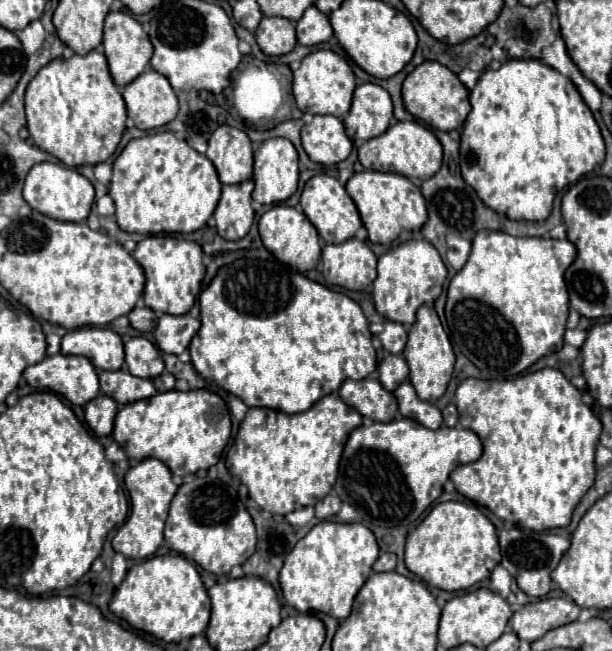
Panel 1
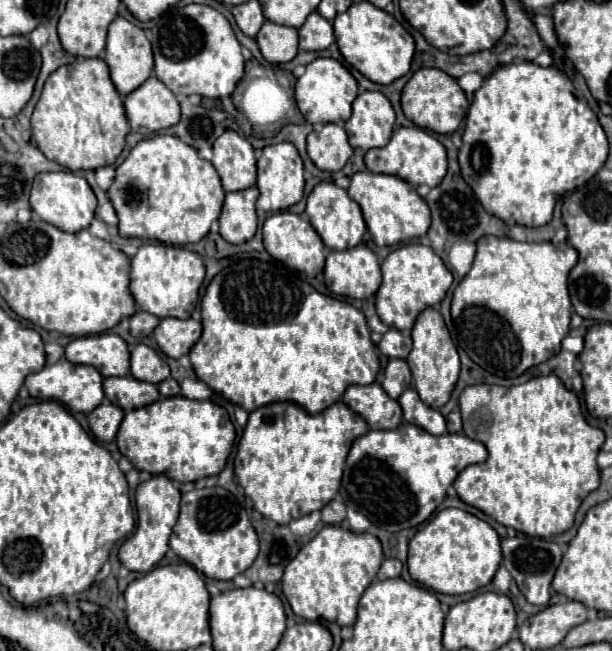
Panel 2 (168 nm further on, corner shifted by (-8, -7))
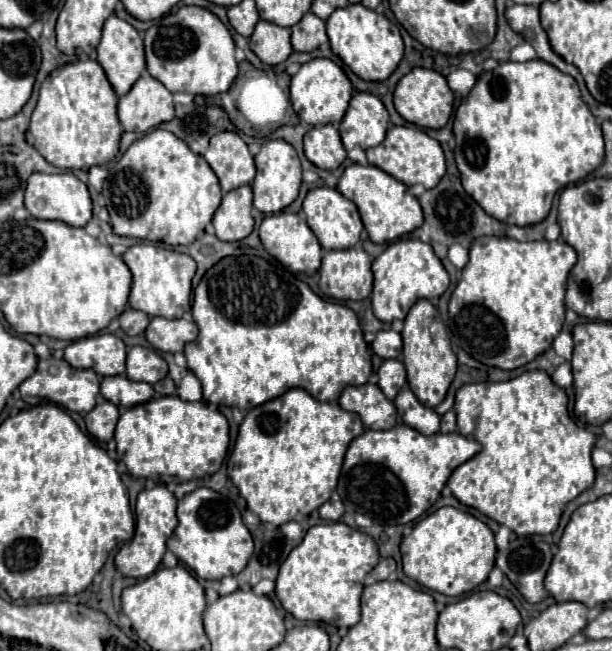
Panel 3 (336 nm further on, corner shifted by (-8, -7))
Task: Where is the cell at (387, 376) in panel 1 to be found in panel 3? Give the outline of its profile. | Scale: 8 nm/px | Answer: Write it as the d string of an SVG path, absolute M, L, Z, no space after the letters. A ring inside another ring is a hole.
M386 359L378 369L378 387L388 399L394 399L402 387L406 387L406 369L398 359Z

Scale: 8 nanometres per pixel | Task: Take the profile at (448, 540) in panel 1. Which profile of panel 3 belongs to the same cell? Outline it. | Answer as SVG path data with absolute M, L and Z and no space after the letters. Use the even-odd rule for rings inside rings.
M440 507L414 525L412 533L402 539L400 553L402 569L410 579L430 591L458 597L486 581L494 567L496 543L494 533L484 521L454 507Z

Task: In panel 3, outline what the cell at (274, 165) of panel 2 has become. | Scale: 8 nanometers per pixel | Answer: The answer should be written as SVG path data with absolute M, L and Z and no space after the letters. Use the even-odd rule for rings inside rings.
M282 139L266 141L260 147L260 153L254 157L256 163L256 177L252 183L254 191L254 207L262 213L278 213L284 207L288 207L296 197L302 183L302 171L300 171L300 159L294 147Z

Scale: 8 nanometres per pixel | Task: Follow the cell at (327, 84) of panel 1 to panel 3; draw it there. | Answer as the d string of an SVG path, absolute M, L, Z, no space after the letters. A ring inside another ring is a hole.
M312 59L304 63L290 83L290 103L296 115L308 125L326 125L326 123L338 125L346 113L350 97L352 83L348 81L346 73L330 59Z

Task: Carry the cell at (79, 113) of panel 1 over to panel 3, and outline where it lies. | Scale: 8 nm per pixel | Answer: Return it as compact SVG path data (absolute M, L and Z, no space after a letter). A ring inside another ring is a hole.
M74 61L54 69L40 87L40 97L26 133L36 151L58 169L106 165L118 153L122 127L116 115L118 97L102 67L92 61Z

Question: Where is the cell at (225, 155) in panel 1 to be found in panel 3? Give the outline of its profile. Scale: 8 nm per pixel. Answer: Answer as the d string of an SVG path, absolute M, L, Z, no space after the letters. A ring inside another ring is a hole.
M234 131L216 133L210 139L204 159L216 173L224 193L242 185L250 185L254 179L254 157L250 155L248 145Z

